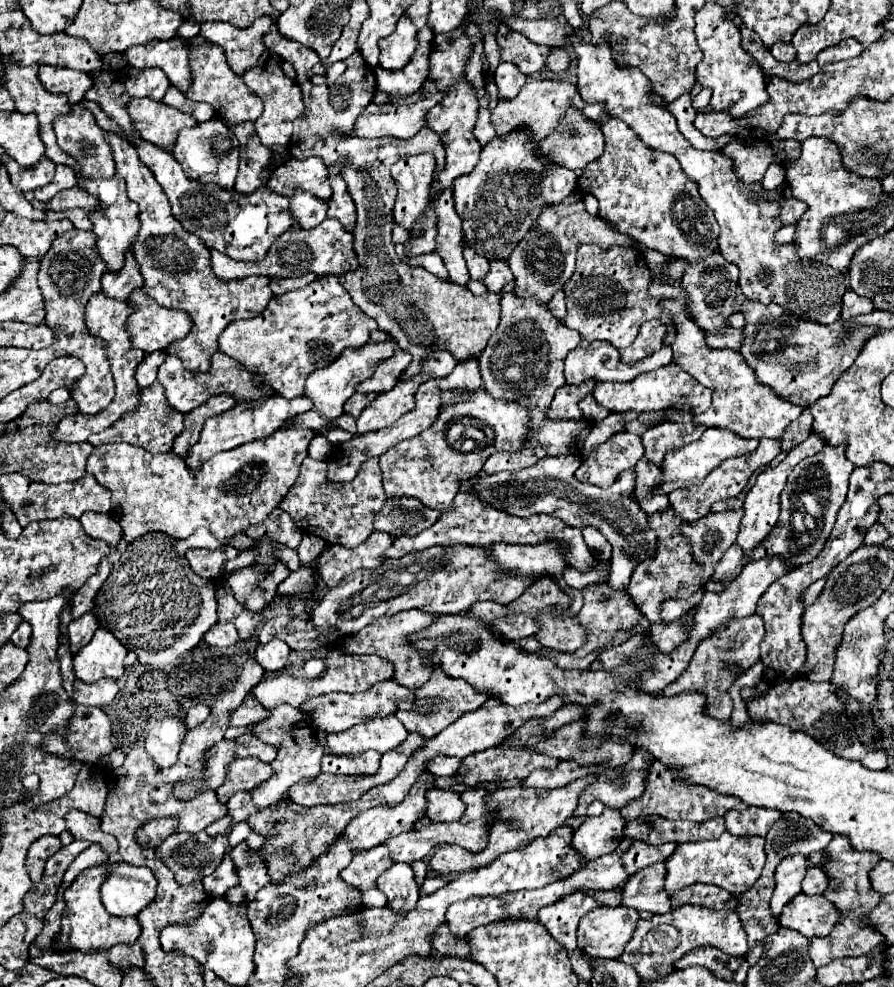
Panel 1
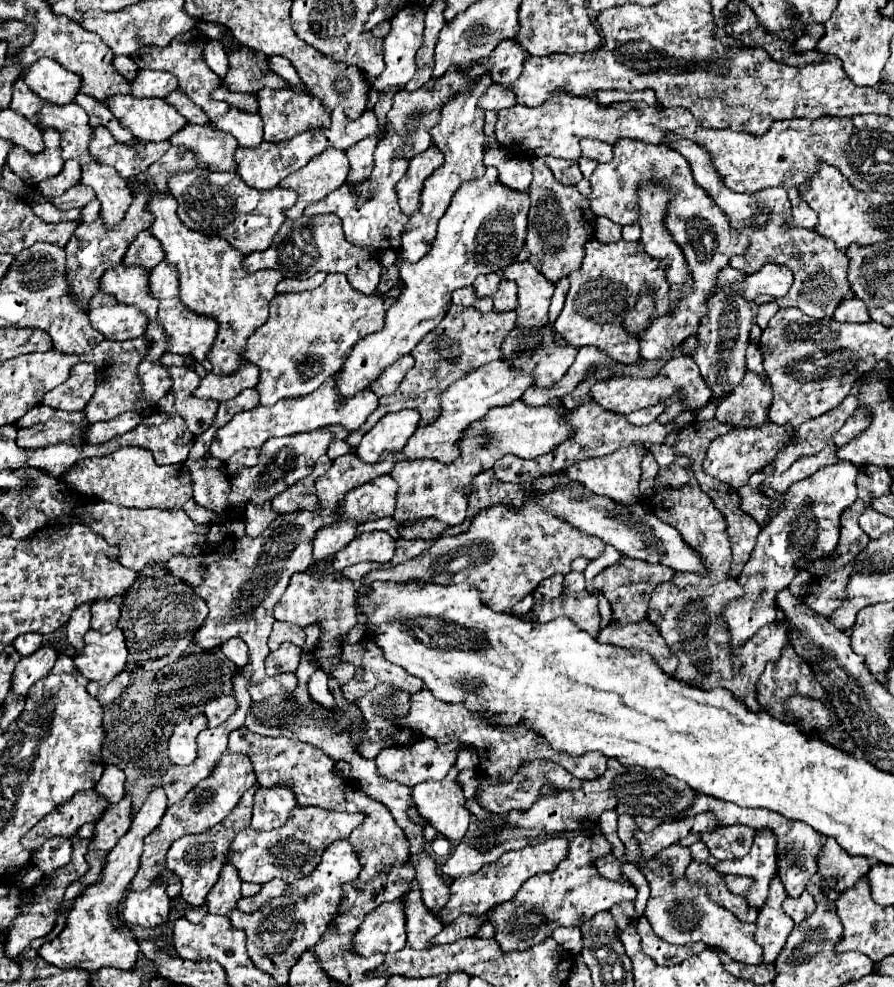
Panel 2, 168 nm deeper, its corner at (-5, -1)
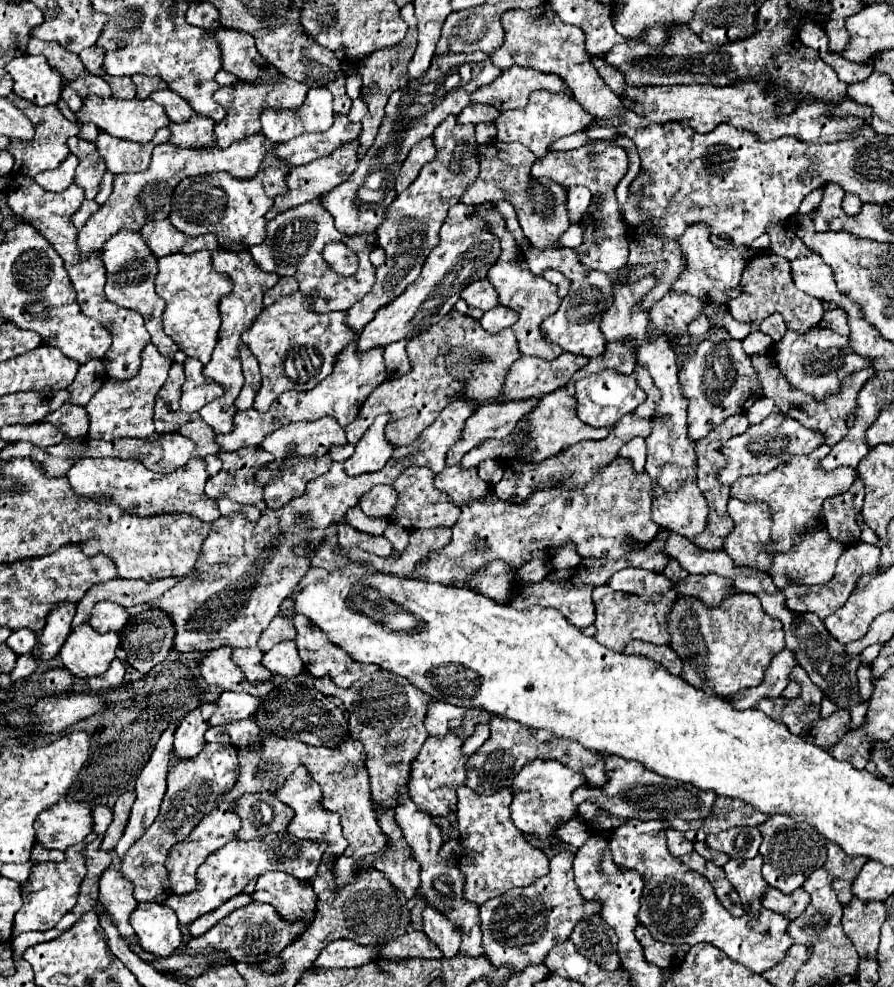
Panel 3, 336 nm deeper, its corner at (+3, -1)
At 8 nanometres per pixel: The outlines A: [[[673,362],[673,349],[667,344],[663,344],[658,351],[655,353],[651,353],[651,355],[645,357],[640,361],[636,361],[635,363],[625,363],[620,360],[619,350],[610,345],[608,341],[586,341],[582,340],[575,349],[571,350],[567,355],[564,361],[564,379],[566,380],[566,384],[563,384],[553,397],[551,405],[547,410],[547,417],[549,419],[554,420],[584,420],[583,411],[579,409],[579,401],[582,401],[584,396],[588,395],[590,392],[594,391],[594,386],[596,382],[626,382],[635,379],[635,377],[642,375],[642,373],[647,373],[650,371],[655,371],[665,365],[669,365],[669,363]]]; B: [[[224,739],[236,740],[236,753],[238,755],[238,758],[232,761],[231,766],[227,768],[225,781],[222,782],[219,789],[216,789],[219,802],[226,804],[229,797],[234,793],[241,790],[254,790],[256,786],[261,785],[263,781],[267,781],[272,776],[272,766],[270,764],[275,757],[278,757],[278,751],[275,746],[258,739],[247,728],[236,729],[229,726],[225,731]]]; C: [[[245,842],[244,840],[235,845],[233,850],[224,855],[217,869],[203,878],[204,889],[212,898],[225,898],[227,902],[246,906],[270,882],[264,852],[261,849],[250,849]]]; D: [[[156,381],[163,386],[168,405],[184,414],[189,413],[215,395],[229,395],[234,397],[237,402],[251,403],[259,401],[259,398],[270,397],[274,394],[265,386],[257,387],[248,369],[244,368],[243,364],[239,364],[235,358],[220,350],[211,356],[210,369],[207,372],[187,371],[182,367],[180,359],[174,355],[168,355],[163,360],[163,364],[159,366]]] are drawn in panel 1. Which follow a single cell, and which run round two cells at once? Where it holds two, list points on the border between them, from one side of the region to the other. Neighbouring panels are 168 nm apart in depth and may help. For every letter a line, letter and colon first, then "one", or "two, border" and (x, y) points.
A: two, border (596, 381), (587, 379), (579, 384), (566, 384)
B: two, border (238, 758), (255, 756), (269, 764)
C: two, border (228, 852), (237, 875), (237, 883), (223, 895), (224, 897)
D: one

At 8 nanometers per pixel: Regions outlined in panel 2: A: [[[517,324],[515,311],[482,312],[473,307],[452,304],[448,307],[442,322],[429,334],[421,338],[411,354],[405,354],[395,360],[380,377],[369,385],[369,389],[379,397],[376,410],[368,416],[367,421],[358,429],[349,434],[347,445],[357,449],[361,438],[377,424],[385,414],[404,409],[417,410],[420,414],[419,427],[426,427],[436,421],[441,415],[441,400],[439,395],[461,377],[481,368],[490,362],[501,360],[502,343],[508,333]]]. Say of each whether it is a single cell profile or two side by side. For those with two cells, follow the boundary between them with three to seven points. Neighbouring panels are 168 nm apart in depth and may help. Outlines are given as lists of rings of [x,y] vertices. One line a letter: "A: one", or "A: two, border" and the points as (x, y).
A: two, border (411, 354), (414, 362), (403, 374), (396, 388), (390, 393), (379, 397)

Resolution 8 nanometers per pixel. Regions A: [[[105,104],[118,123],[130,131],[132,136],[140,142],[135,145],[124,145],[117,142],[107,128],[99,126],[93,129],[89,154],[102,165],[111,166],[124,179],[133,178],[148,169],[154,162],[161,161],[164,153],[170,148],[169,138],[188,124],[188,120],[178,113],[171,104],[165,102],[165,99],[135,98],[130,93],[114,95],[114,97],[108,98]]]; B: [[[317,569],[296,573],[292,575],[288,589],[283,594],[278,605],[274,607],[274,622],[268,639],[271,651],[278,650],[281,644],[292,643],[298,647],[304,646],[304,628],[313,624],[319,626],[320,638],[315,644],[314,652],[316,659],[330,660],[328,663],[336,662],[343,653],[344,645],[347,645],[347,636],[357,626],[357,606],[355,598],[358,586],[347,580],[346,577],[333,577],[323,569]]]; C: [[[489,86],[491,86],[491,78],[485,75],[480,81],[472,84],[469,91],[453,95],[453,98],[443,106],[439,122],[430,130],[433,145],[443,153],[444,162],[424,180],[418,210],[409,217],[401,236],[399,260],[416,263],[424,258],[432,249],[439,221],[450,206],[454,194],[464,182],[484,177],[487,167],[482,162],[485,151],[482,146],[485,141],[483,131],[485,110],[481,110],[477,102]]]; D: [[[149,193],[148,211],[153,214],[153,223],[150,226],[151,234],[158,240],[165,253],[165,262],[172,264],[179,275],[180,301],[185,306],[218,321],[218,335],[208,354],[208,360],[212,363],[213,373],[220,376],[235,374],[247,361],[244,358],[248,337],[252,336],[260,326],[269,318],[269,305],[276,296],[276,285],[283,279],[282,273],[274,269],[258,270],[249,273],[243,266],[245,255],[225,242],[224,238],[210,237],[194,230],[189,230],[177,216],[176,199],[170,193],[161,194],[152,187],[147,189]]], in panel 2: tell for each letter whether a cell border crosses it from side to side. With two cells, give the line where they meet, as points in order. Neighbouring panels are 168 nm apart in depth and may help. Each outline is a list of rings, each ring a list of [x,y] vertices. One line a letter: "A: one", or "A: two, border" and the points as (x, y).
A: two, border (168, 141), (164, 139), (162, 141), (140, 142)
B: two, border (277, 621), (288, 621), (303, 629)
C: one
D: one

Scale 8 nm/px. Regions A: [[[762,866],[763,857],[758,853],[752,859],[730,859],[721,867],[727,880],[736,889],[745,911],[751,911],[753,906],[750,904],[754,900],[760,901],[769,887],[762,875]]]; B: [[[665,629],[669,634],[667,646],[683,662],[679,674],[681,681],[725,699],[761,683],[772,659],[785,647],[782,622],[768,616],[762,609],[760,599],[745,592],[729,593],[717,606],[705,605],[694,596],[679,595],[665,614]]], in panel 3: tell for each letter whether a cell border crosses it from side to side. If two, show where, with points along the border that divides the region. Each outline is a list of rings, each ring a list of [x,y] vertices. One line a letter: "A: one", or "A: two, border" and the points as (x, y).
A: one
B: one

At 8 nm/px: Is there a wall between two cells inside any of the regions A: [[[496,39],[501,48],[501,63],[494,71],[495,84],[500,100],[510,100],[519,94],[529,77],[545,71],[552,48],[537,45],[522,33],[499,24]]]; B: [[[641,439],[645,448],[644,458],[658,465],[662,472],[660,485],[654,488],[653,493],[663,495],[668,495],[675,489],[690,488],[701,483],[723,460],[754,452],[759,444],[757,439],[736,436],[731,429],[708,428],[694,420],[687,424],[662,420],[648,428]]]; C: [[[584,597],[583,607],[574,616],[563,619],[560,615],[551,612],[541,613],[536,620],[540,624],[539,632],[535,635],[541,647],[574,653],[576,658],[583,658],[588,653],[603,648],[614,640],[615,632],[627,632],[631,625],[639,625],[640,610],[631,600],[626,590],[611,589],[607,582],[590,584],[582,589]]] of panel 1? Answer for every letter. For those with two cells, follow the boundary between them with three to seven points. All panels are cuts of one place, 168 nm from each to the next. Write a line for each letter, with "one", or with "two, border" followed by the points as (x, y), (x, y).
A: two, border (502, 61), (513, 63), (528, 77)
B: two, border (707, 427), (695, 440), (669, 450), (658, 465)
C: two, border (574, 616), (585, 629), (585, 639), (581, 646), (573, 652)

